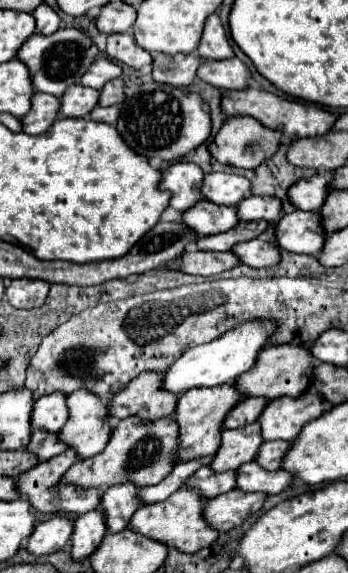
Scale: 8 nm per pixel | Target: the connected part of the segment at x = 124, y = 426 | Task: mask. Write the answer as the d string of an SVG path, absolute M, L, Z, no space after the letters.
M172 417L158 419L156 423L142 423L142 419L122 419L114 425L106 449L96 453L94 457L76 461L52 491L58 491L64 485L76 485L84 489L102 489L122 483L134 483L136 487L156 485L172 471L176 461L176 447L178 427Z

